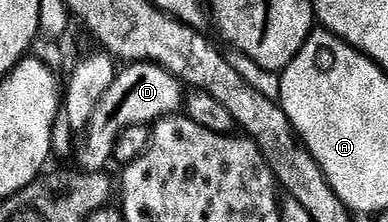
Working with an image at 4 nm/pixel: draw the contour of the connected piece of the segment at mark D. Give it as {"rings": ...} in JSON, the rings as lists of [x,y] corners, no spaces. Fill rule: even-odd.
{"rings":[[[135,62],[118,69],[111,88],[99,104],[95,104],[95,116],[83,131],[83,137],[75,150],[75,162],[83,170],[104,171],[105,165],[113,162],[115,140],[123,128],[135,124],[149,126],[162,118],[176,115],[186,101],[187,90],[180,78],[167,72],[162,66],[153,62]],[[179,109],[179,110],[177,110]]]}

